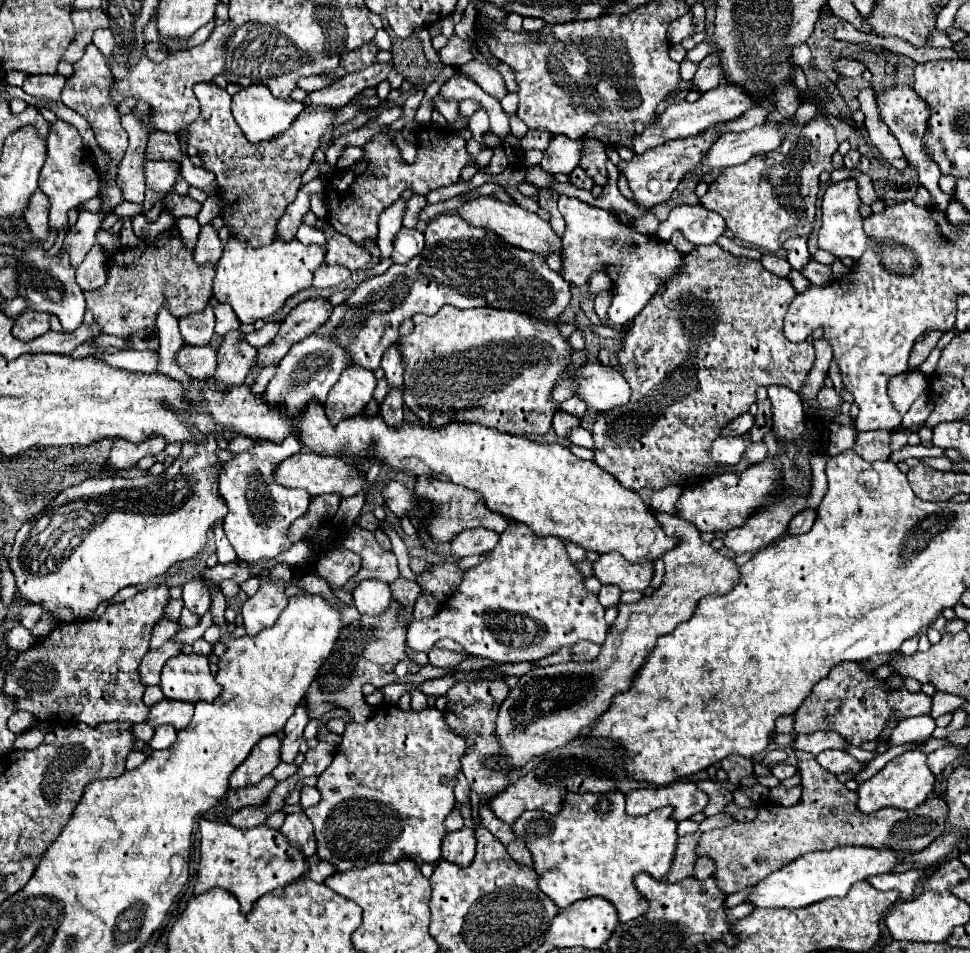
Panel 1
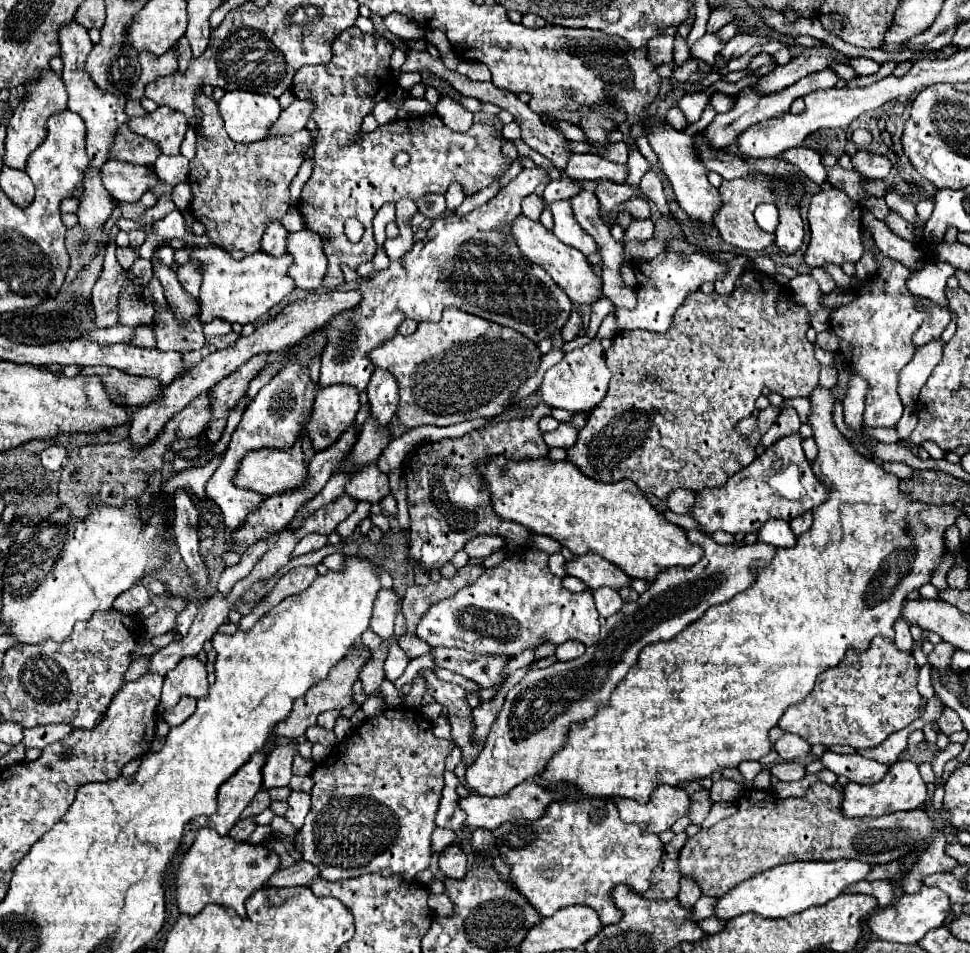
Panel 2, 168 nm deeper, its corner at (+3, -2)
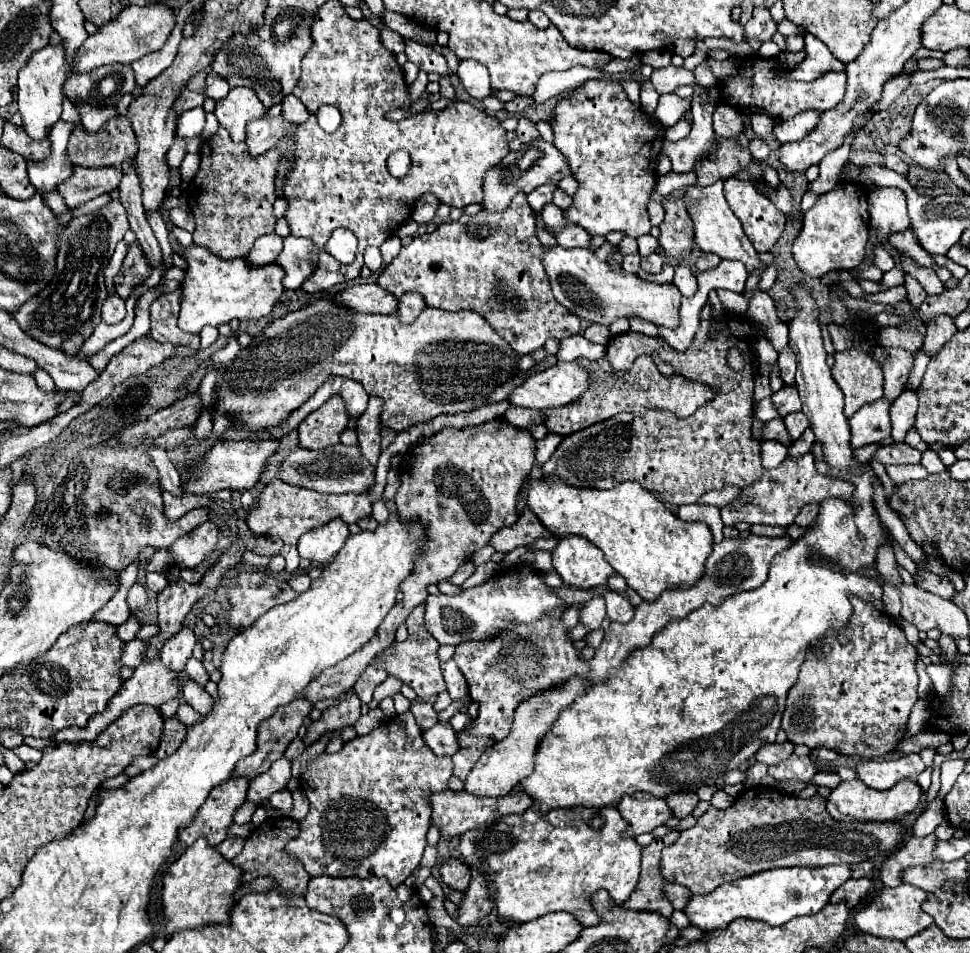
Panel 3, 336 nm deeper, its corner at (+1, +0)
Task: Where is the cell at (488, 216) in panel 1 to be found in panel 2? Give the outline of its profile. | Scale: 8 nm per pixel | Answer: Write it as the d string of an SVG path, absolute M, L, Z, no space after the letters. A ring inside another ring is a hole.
M520 214L514 222L512 222L512 238L516 240L516 244L520 246L520 252L534 264L540 264L552 278L554 282L568 294L568 298L576 304L588 304L594 302L596 298L602 296L602 280L592 272L586 256L578 250L574 250L572 246L566 246L564 242L560 242L548 228L544 228L540 222L534 222L530 218L526 218L524 214Z

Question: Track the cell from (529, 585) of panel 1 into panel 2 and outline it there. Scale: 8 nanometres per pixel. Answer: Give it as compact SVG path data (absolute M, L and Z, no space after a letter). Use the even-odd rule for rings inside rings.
M524 548L508 558L504 558L502 564L496 568L484 570L484 574L460 590L456 596L436 602L420 620L416 628L416 636L428 642L432 648L444 646L444 648L462 648L466 652L474 654L502 654L502 656L516 656L528 648L538 648L544 642L550 644L564 644L566 640L578 640L584 646L592 646L598 640L600 634L600 622L598 622L598 610L594 606L592 592L580 592L574 594L562 586L562 580L550 572L548 568L550 554L538 550L538 548Z

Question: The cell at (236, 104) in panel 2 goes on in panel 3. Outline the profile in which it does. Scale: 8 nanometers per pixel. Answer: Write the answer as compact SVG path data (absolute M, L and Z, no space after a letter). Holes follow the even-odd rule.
M232 88L226 100L216 102L214 110L220 126L228 130L234 142L244 142L244 126L254 118L262 118L264 114L266 108L252 88Z

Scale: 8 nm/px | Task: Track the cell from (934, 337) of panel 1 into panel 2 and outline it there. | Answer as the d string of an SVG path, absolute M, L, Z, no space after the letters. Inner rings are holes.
M928 302L928 306L932 306L928 318L924 320L924 324L920 326L920 330L916 330L914 334L914 346L920 348L936 338L940 338L940 334L946 330L948 322L950 322L950 312L942 306L938 306L936 302Z

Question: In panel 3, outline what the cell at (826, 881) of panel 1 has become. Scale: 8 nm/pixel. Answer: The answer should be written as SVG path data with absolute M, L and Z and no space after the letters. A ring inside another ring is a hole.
M848 864L822 868L774 868L752 874L742 880L734 880L730 884L722 884L710 894L692 896L684 908L684 914L688 916L690 924L694 928L700 928L702 932L724 930L726 924L730 924L736 918L762 920L770 926L780 926L796 916L820 912L828 904L830 894L848 878L850 878Z

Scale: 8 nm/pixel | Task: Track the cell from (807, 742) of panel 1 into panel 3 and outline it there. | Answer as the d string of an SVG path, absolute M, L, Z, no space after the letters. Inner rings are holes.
M790 742L784 744L764 744L758 752L756 752L756 760L770 766L770 764L778 764L782 760L786 760L792 754L794 746Z

